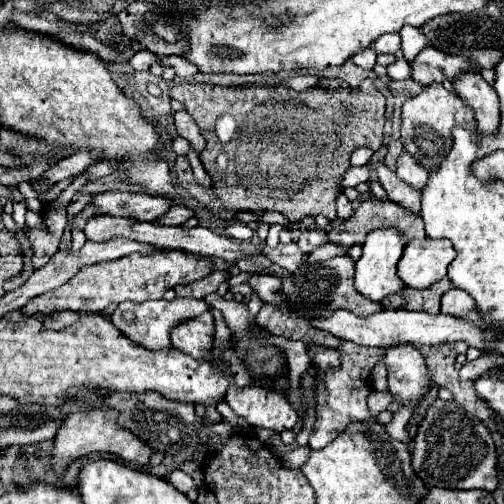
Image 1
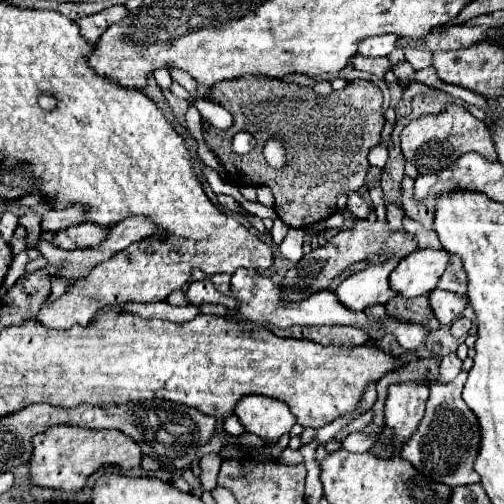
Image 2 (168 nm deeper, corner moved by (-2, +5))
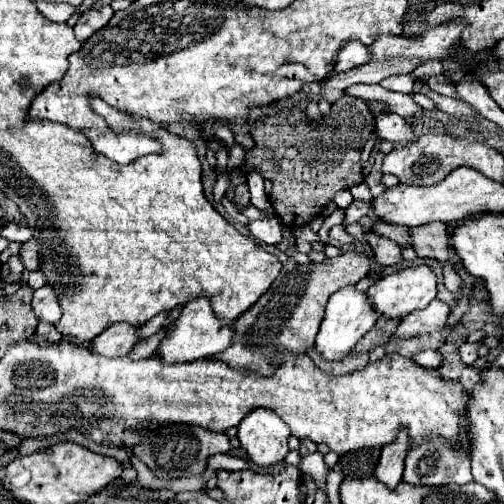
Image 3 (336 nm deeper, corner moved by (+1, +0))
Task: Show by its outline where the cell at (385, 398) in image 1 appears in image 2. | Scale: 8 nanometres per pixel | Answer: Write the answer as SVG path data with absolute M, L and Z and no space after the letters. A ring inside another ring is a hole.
M368 409L364 415L358 415L356 419L352 419L340 433L336 433L336 437L334 437L334 441L344 441L350 433L354 433L354 431L362 431L368 423L372 421L372 411Z

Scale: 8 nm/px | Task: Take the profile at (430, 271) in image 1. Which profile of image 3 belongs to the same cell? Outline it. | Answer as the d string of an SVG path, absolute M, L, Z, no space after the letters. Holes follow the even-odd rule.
M427 264L411 266L377 280L367 294L379 314L405 318L409 312L425 308L435 298L437 278Z

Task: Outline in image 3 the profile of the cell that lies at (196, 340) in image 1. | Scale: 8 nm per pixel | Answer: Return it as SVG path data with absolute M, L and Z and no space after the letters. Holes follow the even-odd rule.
M125 322L111 324L109 328L105 328L101 332L101 336L97 336L91 342L91 348L95 348L95 352L109 356L109 358L129 354L133 350L133 346L137 344L139 330L141 330L141 326L131 326Z

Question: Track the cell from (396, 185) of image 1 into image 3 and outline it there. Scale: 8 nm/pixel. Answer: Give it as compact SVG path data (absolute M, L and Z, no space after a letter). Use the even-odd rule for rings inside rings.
M431 222L425 226L409 228L409 236L417 256L437 258L439 262L451 260L453 252L449 250L449 238L445 230L447 230L445 222Z

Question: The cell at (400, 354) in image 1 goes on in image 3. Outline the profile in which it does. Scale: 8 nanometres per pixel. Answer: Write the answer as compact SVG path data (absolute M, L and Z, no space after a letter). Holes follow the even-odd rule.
M403 428L397 436L395 442L383 446L375 476L387 486L387 488L395 488L395 484L401 482L403 476L403 460L407 456L409 450L409 432Z

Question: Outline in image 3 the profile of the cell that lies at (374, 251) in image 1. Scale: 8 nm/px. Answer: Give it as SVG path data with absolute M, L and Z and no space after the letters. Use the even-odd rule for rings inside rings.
M345 286L341 290L337 290L327 302L325 318L319 328L315 348L327 360L341 360L349 350L353 350L353 346L359 342L359 338L363 338L373 328L373 324L377 320L379 320L379 314L373 308L373 304L369 302L367 292L361 292L355 286Z

